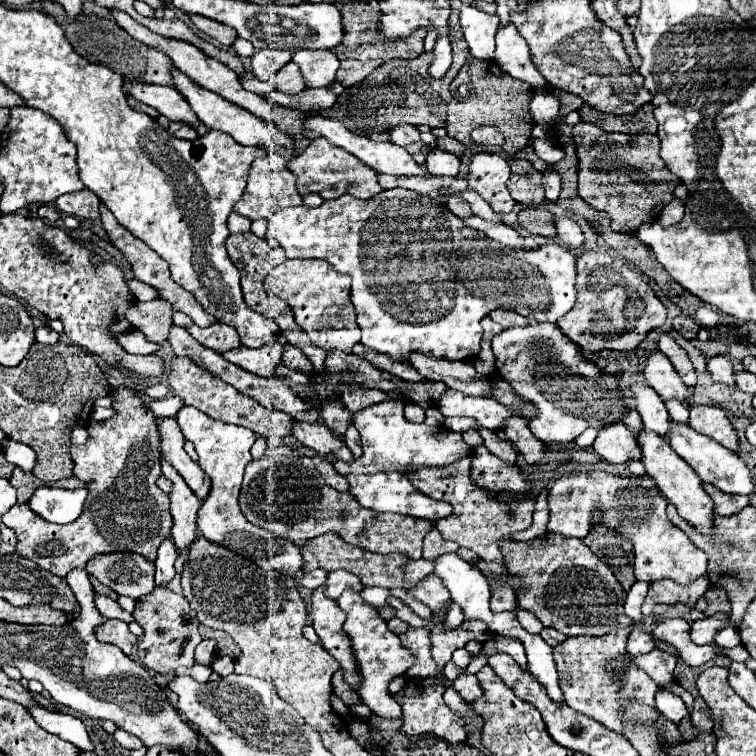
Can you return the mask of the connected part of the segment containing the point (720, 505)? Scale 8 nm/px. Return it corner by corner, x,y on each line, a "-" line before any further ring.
709,483
703,485
703,489
707,491
707,495
713,499
715,503
715,513
721,515
721,517
729,517
729,515
735,515
739,513
749,501
741,495
727,495
723,491
719,491
717,487
711,487

